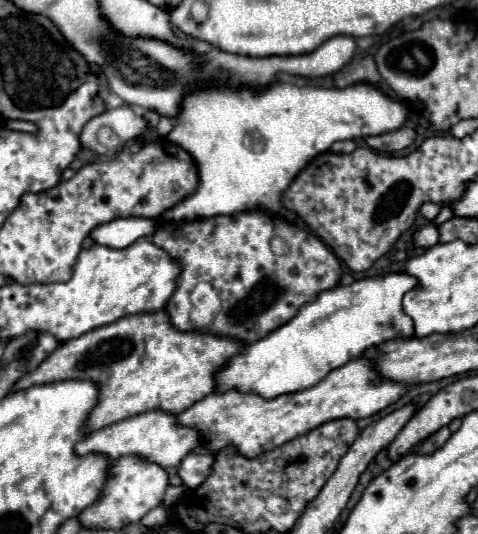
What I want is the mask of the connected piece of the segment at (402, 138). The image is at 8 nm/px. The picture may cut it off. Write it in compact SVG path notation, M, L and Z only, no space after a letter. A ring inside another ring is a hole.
M404 126L394 132L368 136L366 144L374 150L380 150L380 152L398 152L398 150L404 150L406 146L410 146L414 142L414 138L416 138L416 132L408 126Z

